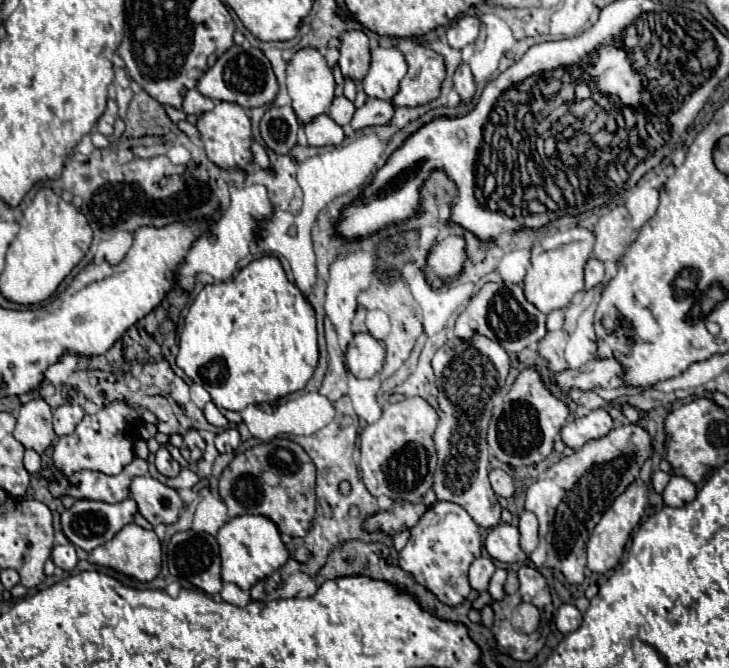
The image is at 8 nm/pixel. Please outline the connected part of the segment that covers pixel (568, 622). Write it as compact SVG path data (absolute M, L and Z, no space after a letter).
M562 604L558 608L558 616L556 616L556 626L562 634L570 634L572 630L576 630L582 622L582 614L576 606L572 604Z

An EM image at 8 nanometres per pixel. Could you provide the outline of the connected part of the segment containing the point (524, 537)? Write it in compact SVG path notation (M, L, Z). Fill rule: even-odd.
M520 518L520 520L522 520L518 526L520 528L520 548L526 554L530 554L538 546L538 522L536 522L536 518L534 518L534 522L526 520L526 518Z

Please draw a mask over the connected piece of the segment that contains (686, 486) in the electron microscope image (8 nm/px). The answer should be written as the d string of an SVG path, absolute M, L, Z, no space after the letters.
M672 476L668 486L662 492L662 502L672 508L680 508L680 506L692 502L694 498L696 498L694 484L688 482L686 478L680 478L680 476Z

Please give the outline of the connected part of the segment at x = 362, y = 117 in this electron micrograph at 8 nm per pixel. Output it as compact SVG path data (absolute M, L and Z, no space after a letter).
M368 98L362 108L356 108L350 126L354 130L362 130L366 126L378 126L378 124L388 124L394 114L394 106L386 100L378 98Z

